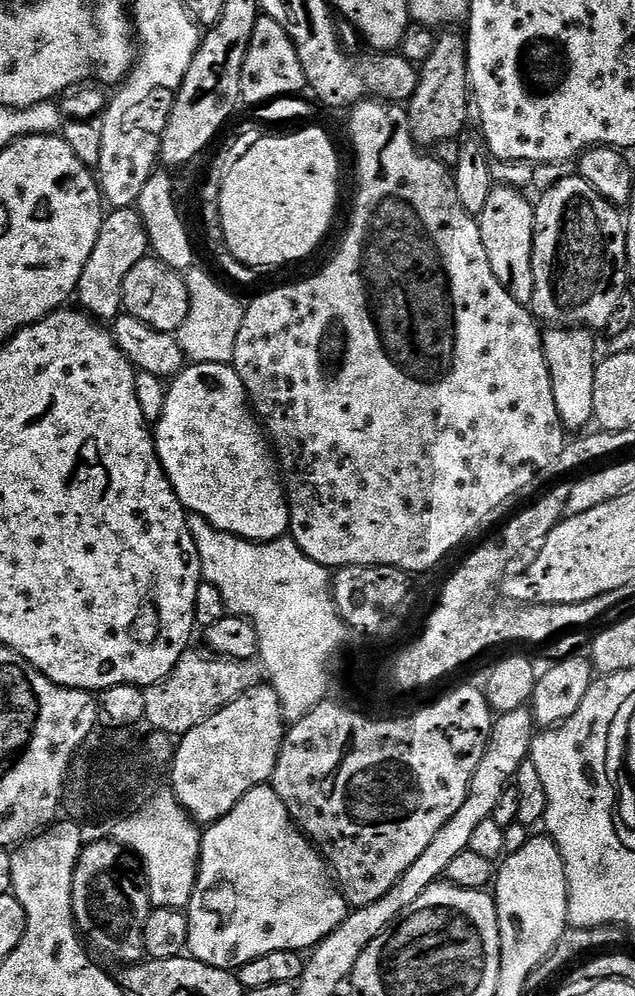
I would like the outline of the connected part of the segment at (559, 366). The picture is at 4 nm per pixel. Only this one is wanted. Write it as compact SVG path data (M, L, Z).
M549 327L543 333L544 357L552 383L552 407L555 415L568 428L584 430L594 420L594 374L598 363L596 340L587 328Z

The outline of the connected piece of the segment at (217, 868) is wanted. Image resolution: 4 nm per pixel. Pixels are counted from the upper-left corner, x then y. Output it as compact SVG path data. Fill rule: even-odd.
M259 784L254 790L250 790L234 806L234 810L226 813L221 820L207 825L200 837L200 863L196 869L196 885L192 891L192 897L186 909L188 918L188 947L192 959L210 966L211 968L223 968L225 970L238 970L246 966L246 962L254 962L254 958L262 958L262 954L274 954L275 952L298 952L311 950L317 944L321 944L338 925L348 917L350 906L345 900L339 887L334 883L326 861L314 847L311 840L297 828L292 815L286 810L282 798L268 784Z

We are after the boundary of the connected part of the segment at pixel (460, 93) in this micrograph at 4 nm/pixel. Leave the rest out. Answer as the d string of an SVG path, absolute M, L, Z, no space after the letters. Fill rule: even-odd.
M448 30L436 36L436 45L419 69L419 80L413 96L407 101L408 128L412 139L421 146L432 146L437 140L456 140L468 120L470 85L468 61L470 53L463 35Z

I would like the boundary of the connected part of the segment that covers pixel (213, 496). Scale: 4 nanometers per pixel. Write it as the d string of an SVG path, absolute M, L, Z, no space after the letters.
M189 363L179 376L175 377L167 385L164 393L164 406L159 419L155 421L154 439L156 441L156 456L160 459L160 465L164 468L164 476L170 482L174 494L181 504L193 516L200 516L207 524L212 524L219 532L229 532L231 536L239 536L241 540L253 542L267 542L278 540L289 531L288 527L288 497L282 487L282 477L278 467L278 461L254 415L249 402L248 392L244 389L242 378L236 373L235 368L229 364L195 364Z

